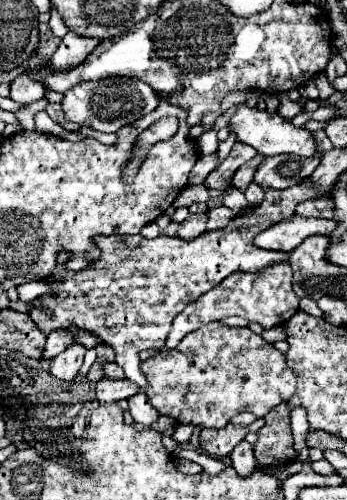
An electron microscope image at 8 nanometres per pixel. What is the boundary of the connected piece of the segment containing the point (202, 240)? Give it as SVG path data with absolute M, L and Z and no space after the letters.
M304 180L292 188L286 188L286 190L268 188L266 200L260 206L252 208L244 216L232 218L226 228L204 232L200 238L196 238L192 242L184 242L176 236L172 236L172 238L170 236L158 236L154 240L148 240L142 234L136 234L136 236L118 236L118 234L94 236L94 244L100 248L100 258L90 262L84 270L72 272L66 268L70 252L62 250L58 254L58 264L54 268L54 274L50 274L46 278L48 282L62 282L62 286L56 292L42 294L38 298L42 302L42 306L32 308L28 312L28 316L40 328L40 332L44 336L48 336L52 330L60 330L60 328L68 328L68 326L76 326L76 328L82 328L82 330L96 334L102 342L110 344L116 350L116 364L124 370L124 376L144 388L144 374L140 374L140 368L134 368L136 362L140 362L138 352L164 346L168 332L172 328L172 320L186 308L186 304L198 300L202 294L206 294L216 284L220 284L226 276L230 276L234 272L264 270L264 266L270 266L272 262L288 260L290 254L276 254L272 250L260 250L260 248L252 246L252 240L256 238L256 234L260 234L262 230L280 222L282 218L292 218L294 208L300 202L304 202L308 198L318 198L318 196L320 194L316 192L316 188L308 180Z

